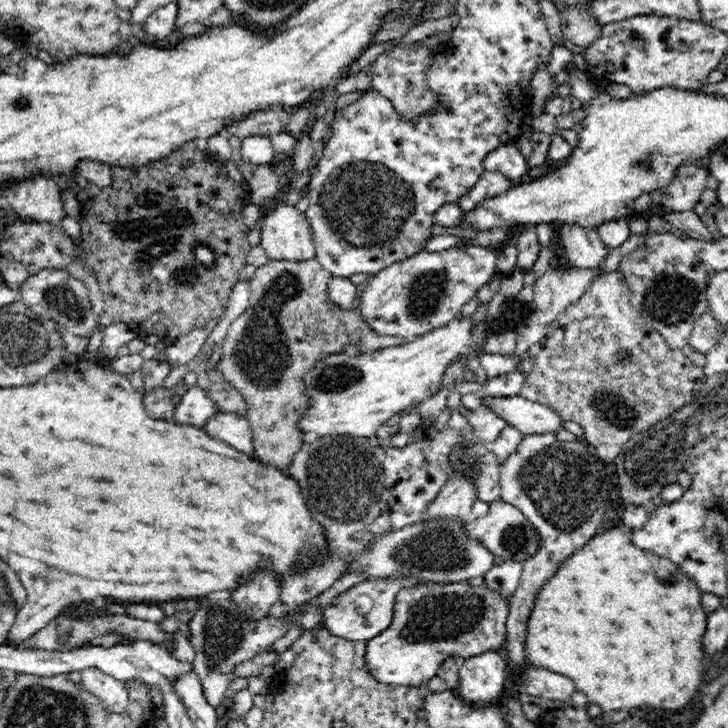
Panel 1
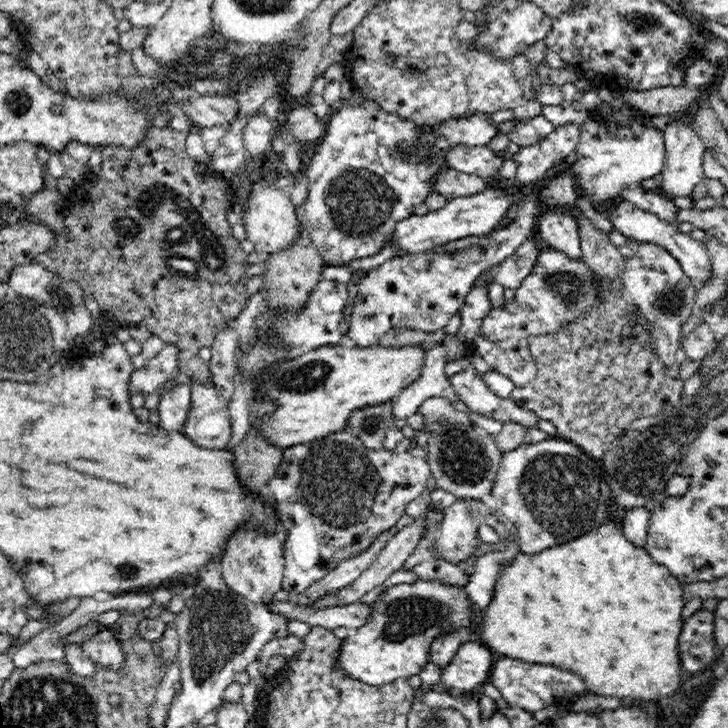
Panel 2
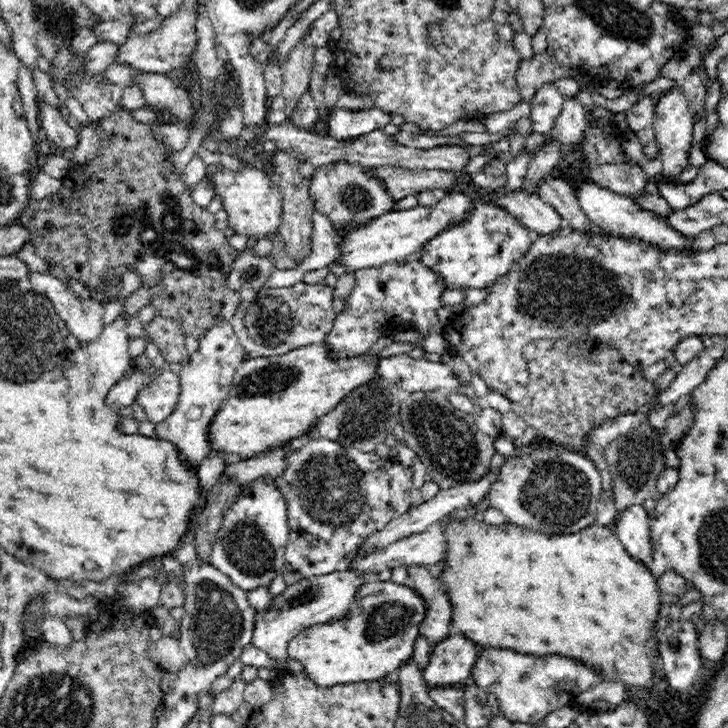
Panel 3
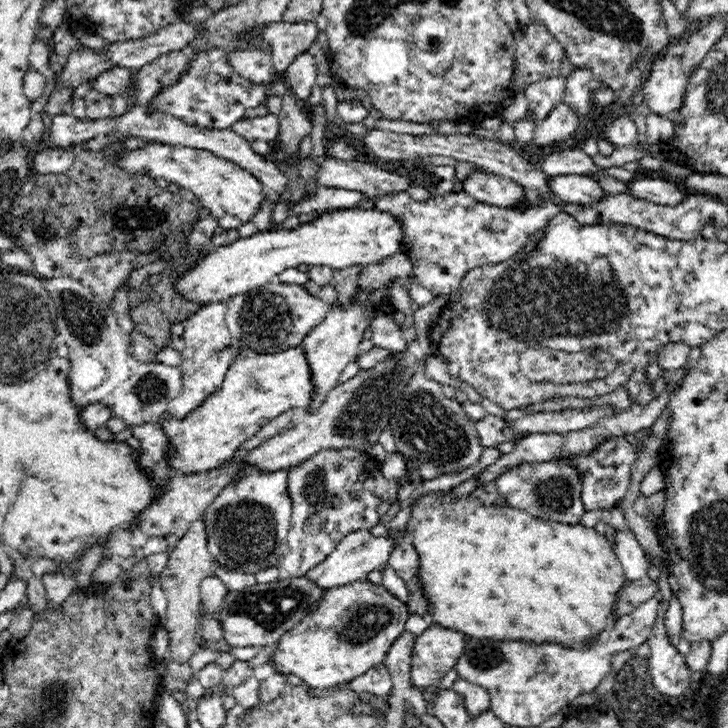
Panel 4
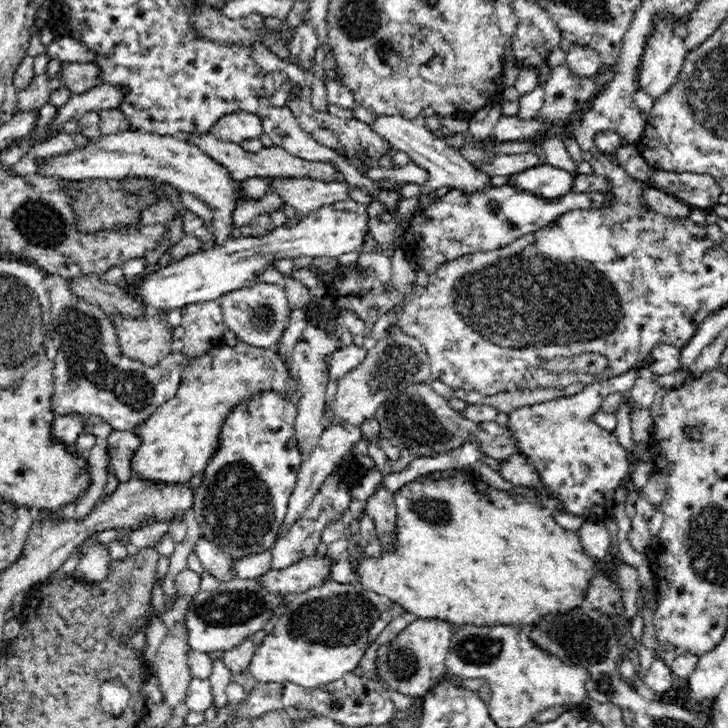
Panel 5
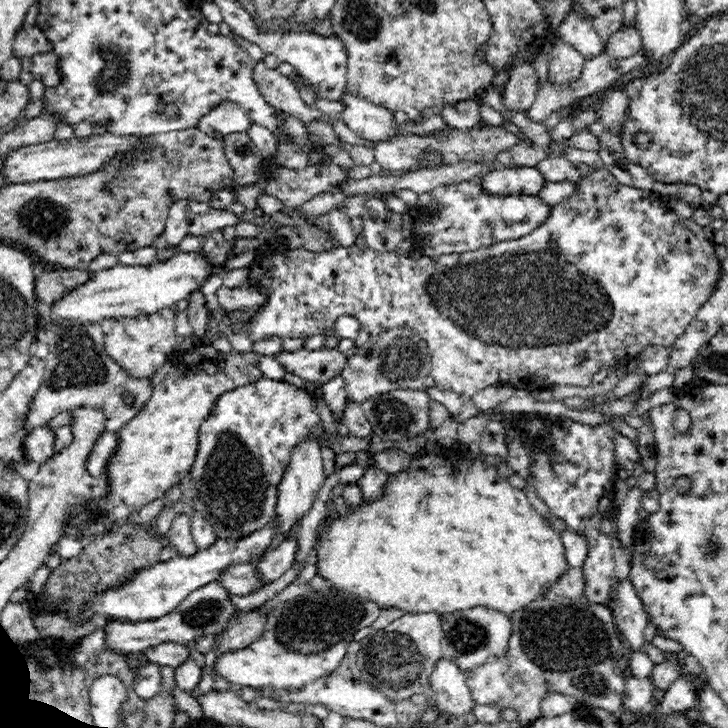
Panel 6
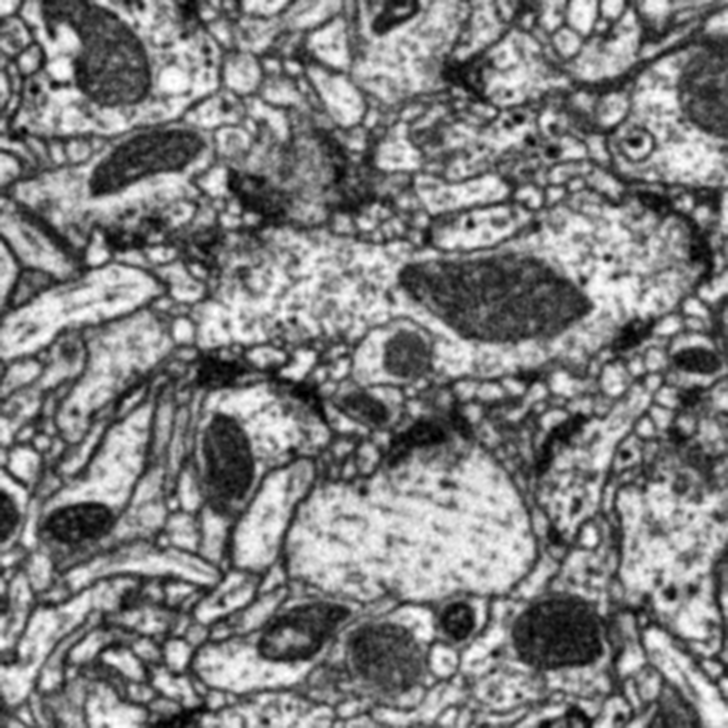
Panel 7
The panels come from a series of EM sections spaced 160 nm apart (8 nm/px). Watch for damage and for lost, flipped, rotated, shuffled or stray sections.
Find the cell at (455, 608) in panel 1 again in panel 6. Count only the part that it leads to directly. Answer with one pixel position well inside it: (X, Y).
(305, 639)

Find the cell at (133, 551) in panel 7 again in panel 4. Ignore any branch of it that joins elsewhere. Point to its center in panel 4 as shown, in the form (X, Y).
(359, 553)

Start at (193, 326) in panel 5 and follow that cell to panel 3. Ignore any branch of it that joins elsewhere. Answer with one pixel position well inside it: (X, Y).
(206, 383)

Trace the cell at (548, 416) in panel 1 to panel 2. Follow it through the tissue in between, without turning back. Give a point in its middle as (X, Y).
(471, 388)

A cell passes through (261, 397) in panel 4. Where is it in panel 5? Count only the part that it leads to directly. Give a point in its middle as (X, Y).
(183, 435)

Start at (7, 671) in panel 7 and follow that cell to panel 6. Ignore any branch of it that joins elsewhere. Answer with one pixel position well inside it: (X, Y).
(156, 591)

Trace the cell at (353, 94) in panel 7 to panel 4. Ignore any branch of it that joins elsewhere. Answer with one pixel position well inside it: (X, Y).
(485, 187)

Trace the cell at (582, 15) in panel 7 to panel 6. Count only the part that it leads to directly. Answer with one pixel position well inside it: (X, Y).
(583, 37)

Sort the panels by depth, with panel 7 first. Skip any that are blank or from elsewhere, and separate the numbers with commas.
7, 6, 5, 4, 3, 2, 1

